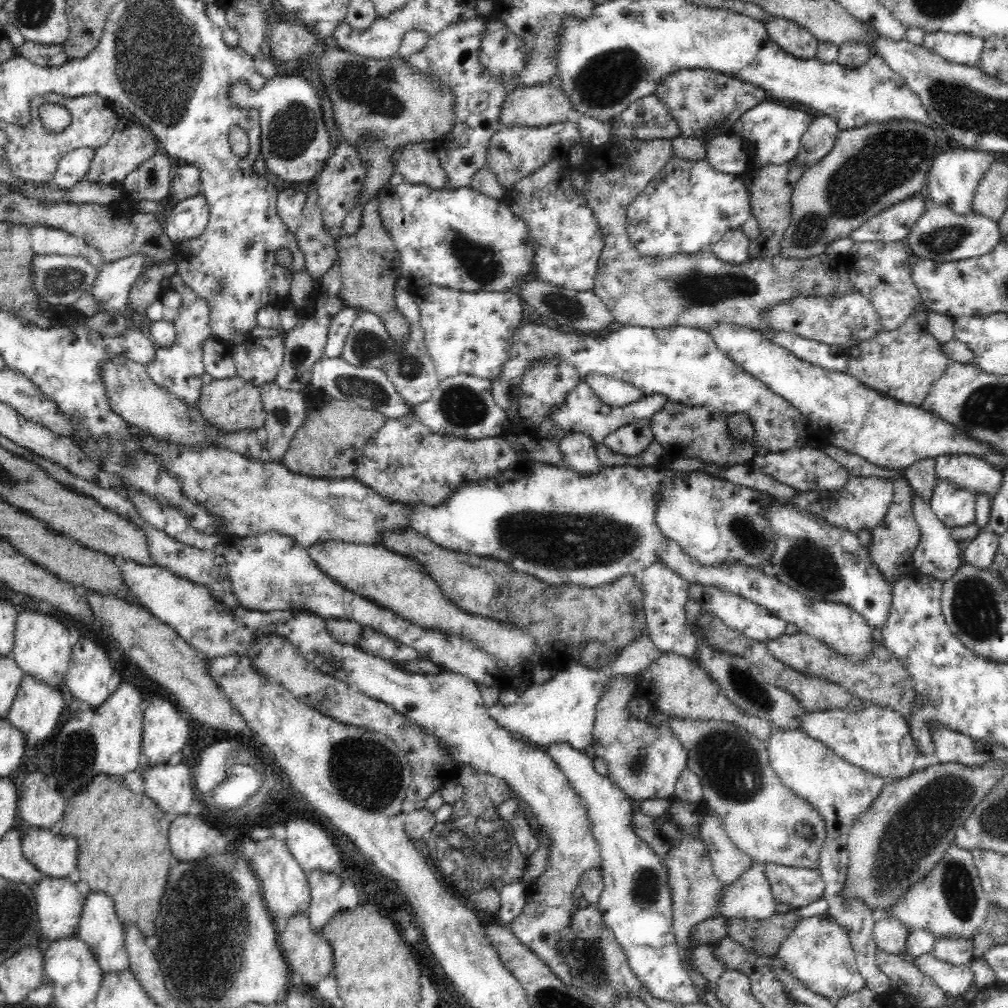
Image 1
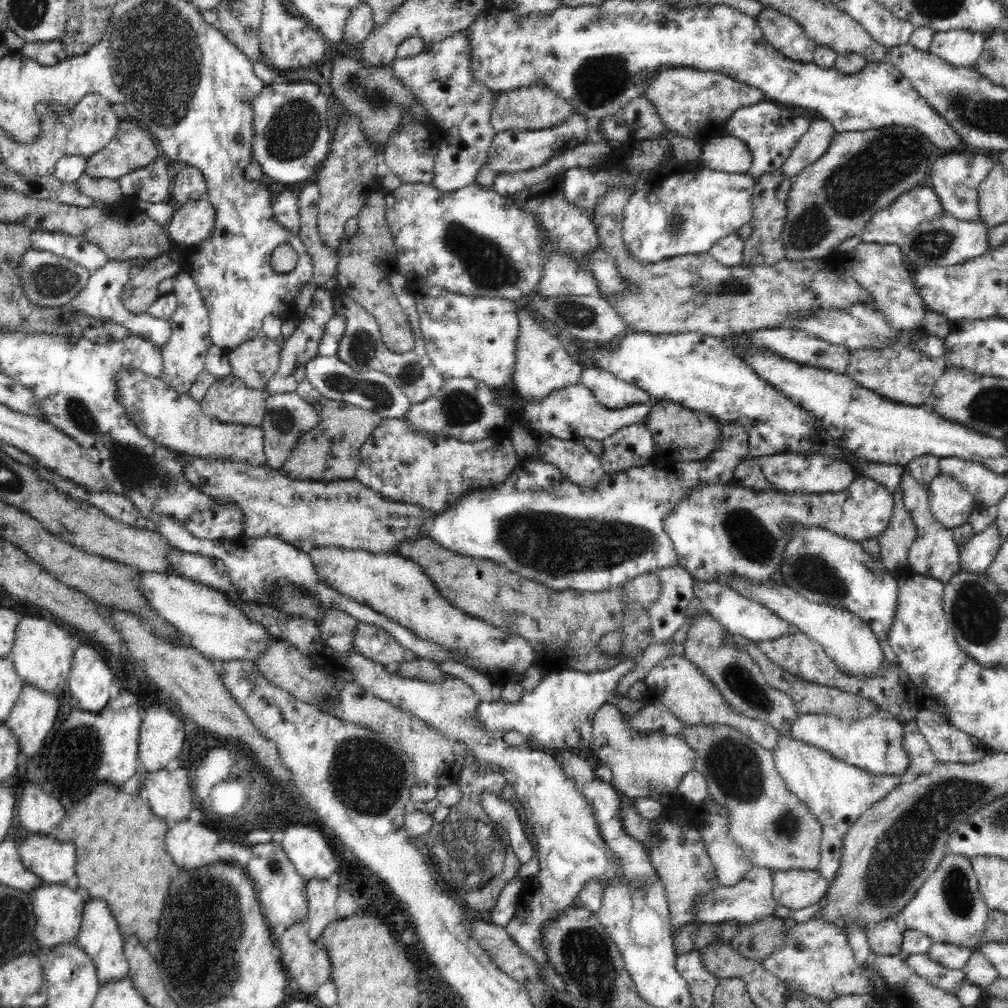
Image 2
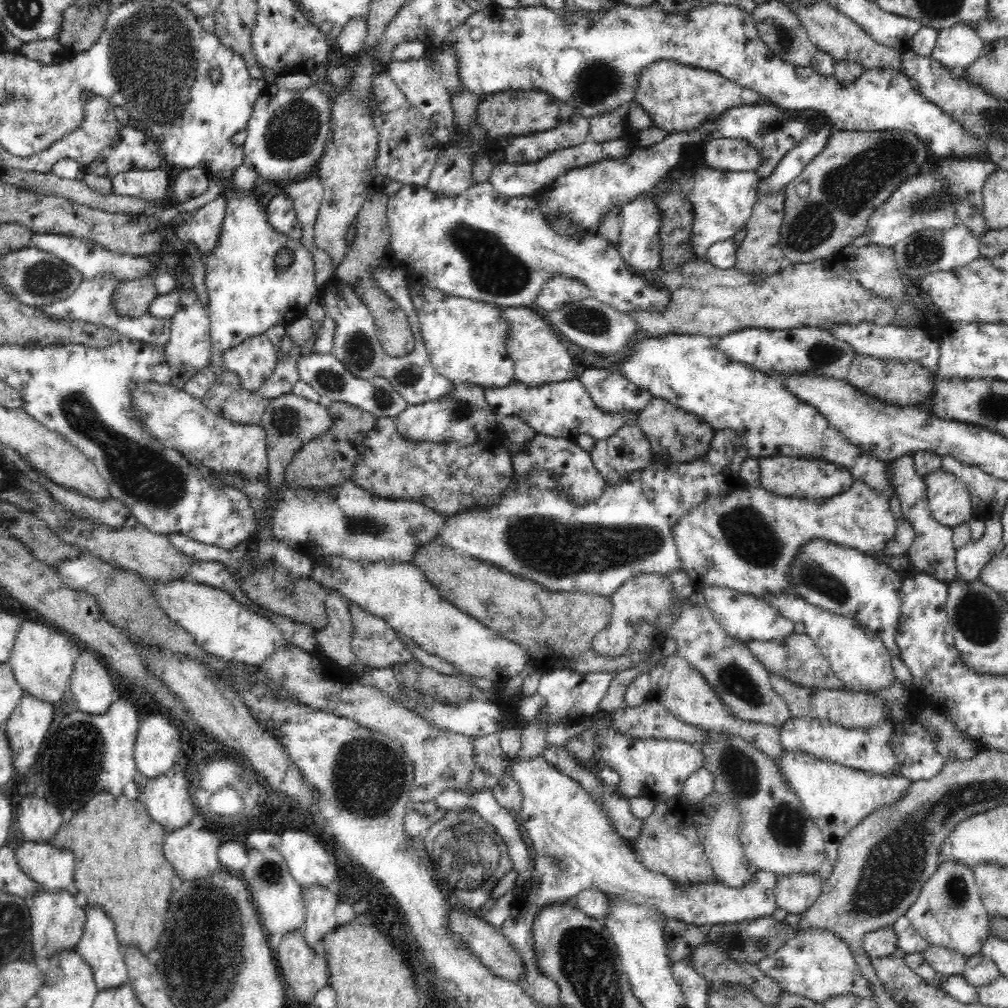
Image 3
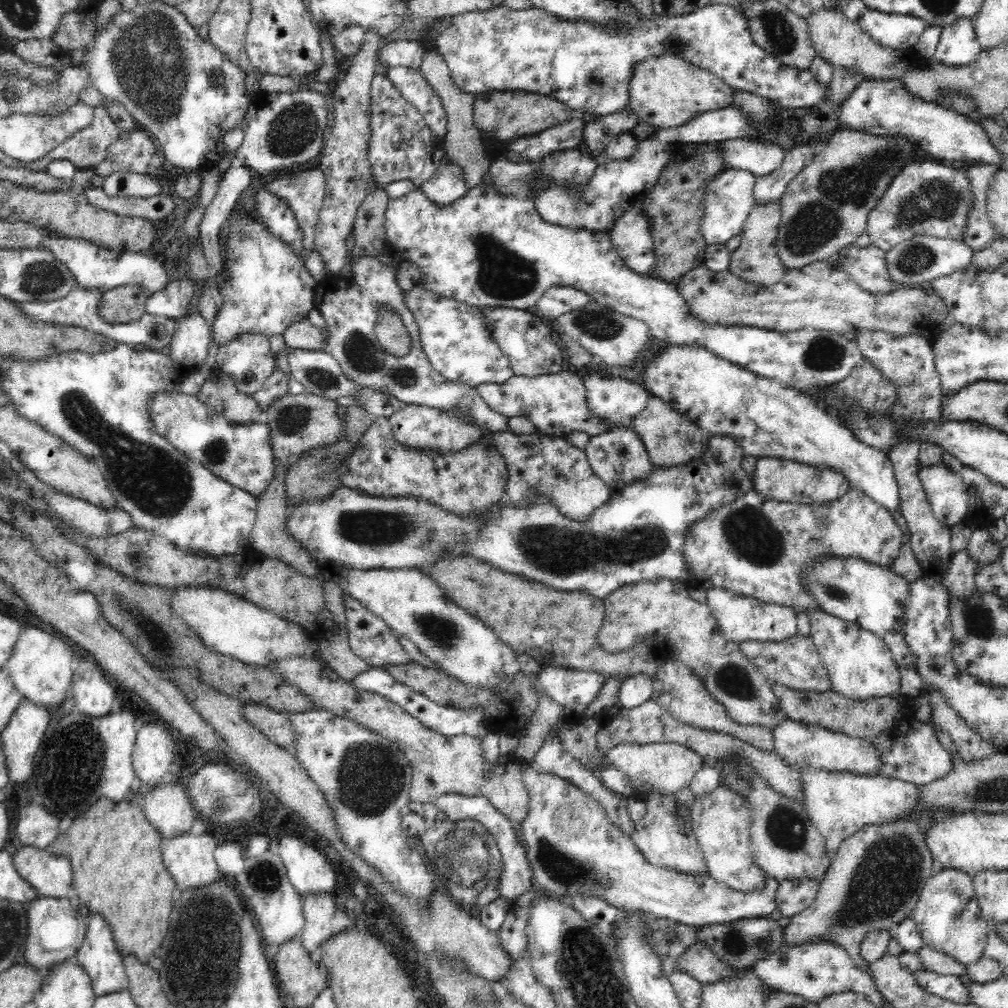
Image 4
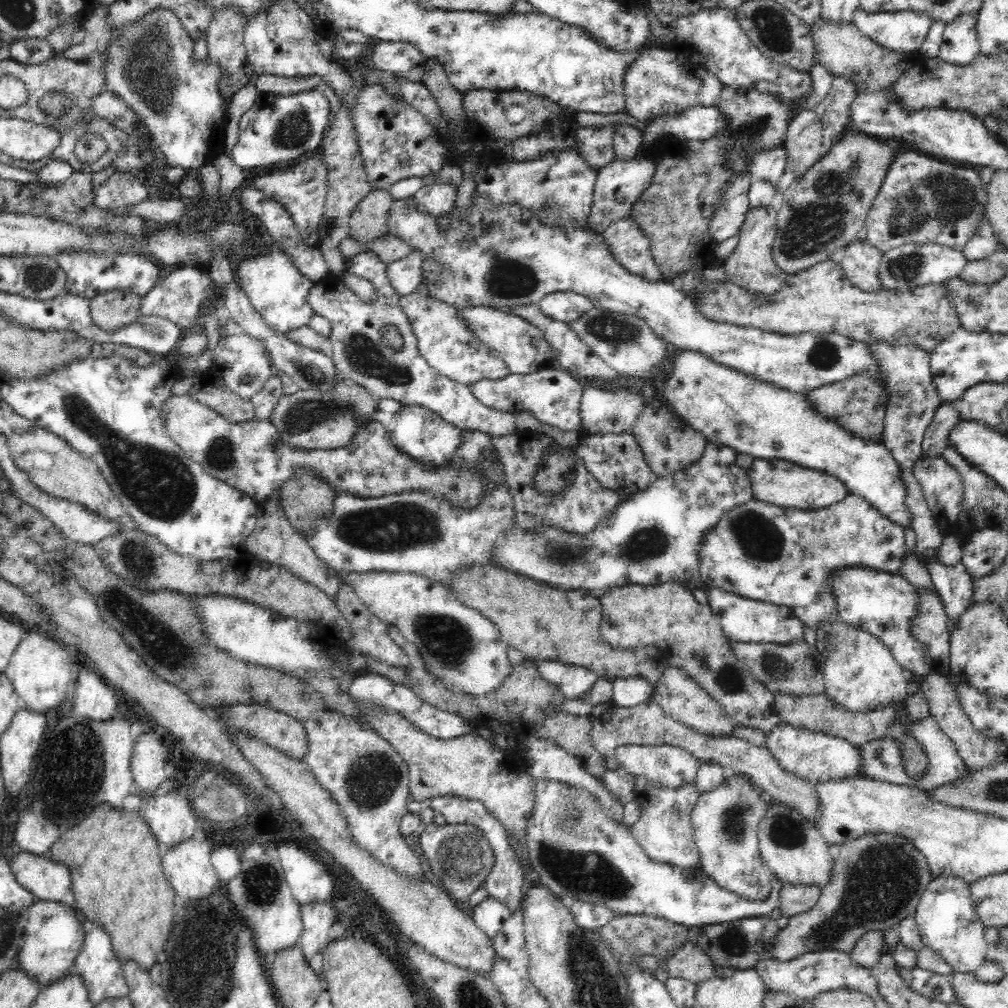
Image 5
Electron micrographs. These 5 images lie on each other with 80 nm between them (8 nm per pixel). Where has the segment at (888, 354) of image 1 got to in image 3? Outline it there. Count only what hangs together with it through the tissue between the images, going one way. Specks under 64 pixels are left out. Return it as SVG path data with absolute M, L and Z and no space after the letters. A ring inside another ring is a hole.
M856 355L852 364L849 364L845 381L849 386L862 392L863 396L885 406L912 407L933 392L933 378L922 365L898 361L886 363L884 360L864 355Z

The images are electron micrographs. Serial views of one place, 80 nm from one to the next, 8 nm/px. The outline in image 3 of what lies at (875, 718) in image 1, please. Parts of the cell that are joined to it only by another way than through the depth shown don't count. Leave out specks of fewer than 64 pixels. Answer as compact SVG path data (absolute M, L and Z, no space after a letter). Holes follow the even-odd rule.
M790 717L780 728L780 744L782 752L790 751L804 754L827 763L840 764L854 770L877 775L891 774L896 768L894 751L886 745L892 736L893 722L886 721L869 729L846 729L842 725L830 723L828 720L816 720L810 717Z

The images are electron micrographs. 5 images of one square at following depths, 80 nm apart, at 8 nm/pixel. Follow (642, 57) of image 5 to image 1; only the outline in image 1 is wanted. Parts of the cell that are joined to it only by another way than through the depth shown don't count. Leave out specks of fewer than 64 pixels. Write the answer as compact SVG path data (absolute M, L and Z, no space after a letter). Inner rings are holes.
M701 68L681 69L678 70L678 72L668 74L668 76L656 86L656 90L654 90L652 94L666 107L666 111L670 113L670 117L676 121L678 131L680 131L682 137L697 138L704 143L708 140L712 140L712 138L716 138L716 136L728 135L732 124L734 124L734 120L738 120L740 114L768 100L766 92L764 92L764 89L758 87L758 85L753 85L710 69Z

